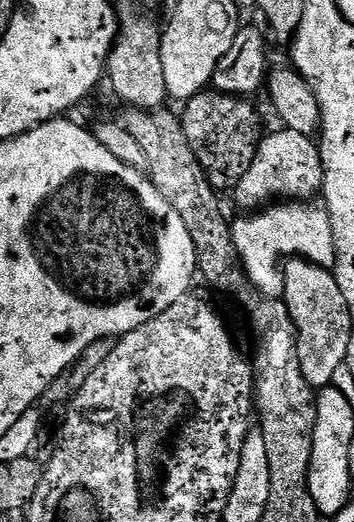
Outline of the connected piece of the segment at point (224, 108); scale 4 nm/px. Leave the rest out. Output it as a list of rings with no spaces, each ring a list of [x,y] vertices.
[[[214,89],[199,91],[193,98],[186,100],[184,111],[181,111],[183,120],[183,132],[201,165],[201,169],[206,173],[207,180],[216,192],[230,192],[238,182],[241,181],[249,167],[253,164],[253,159],[257,156],[259,143],[262,141],[265,128],[259,120],[259,111],[251,104],[252,100],[238,95],[226,95]]]

